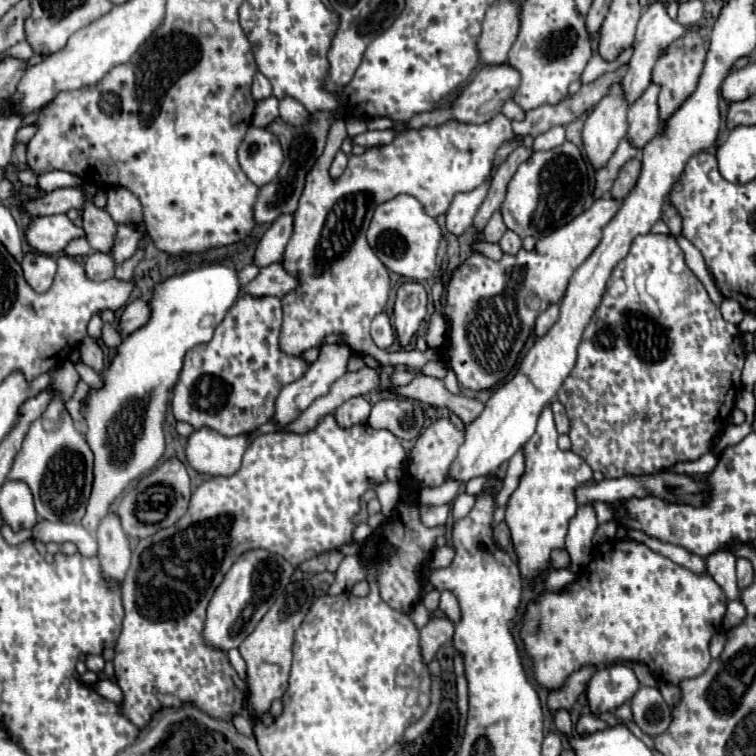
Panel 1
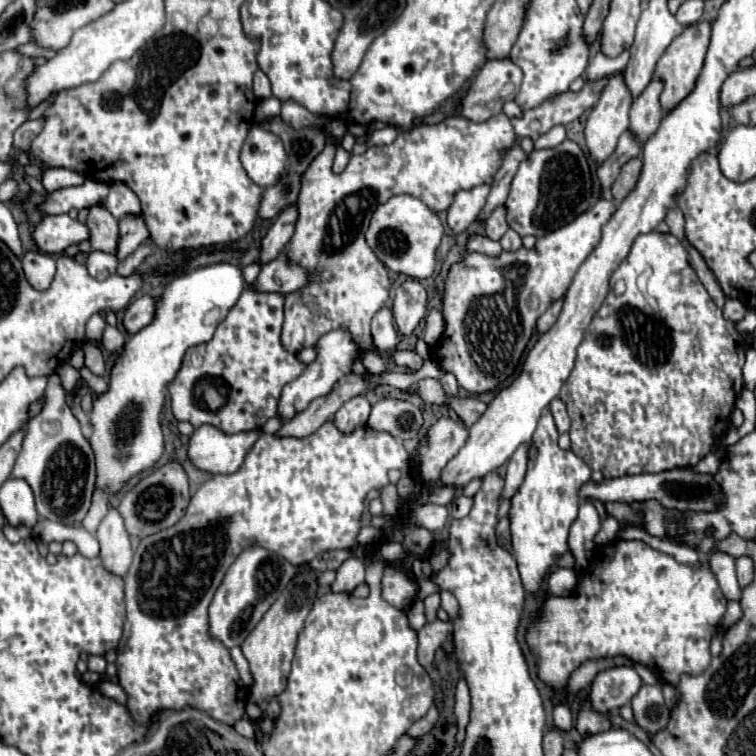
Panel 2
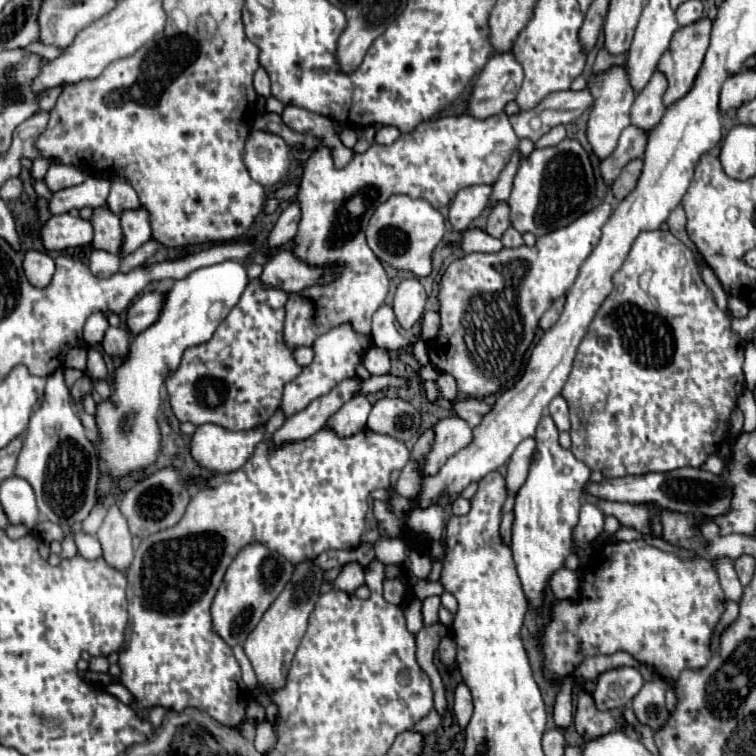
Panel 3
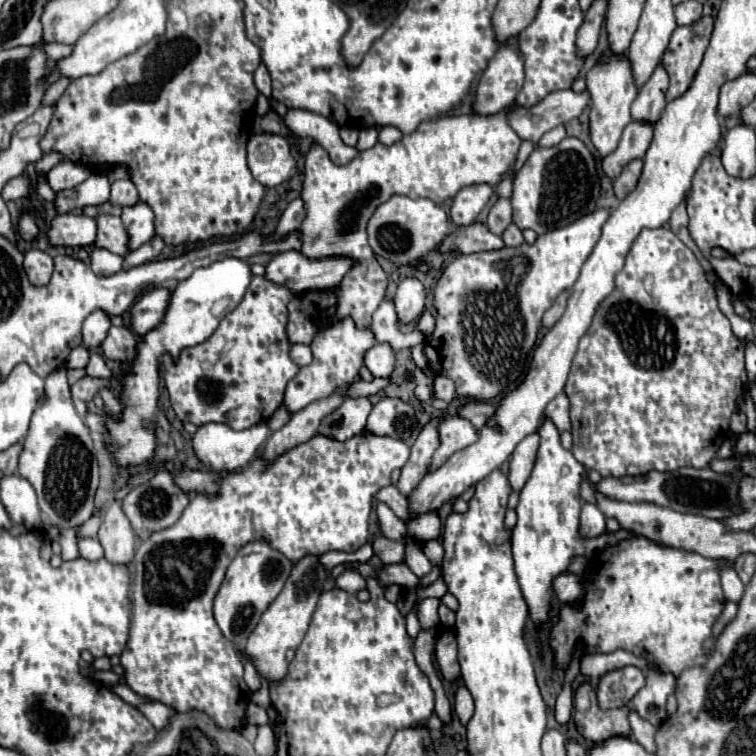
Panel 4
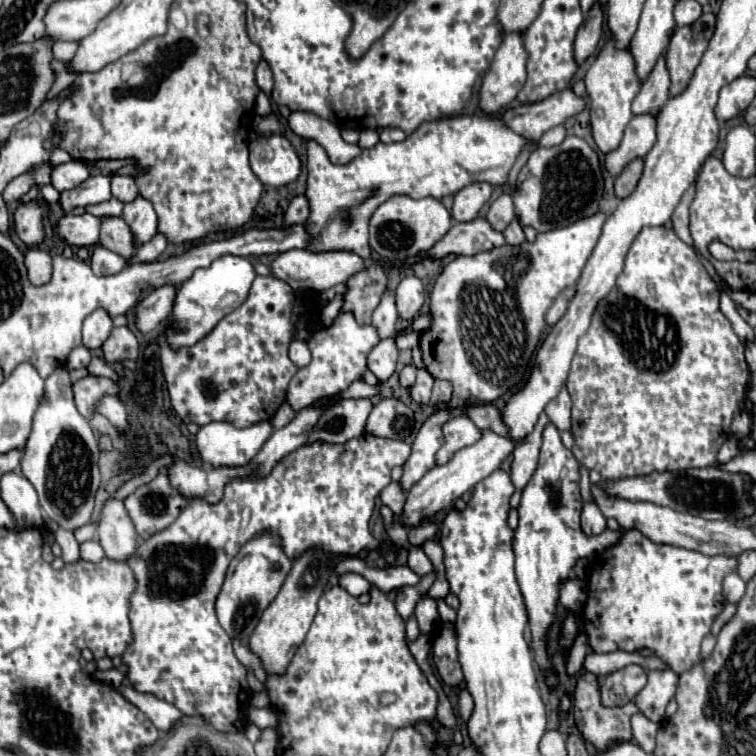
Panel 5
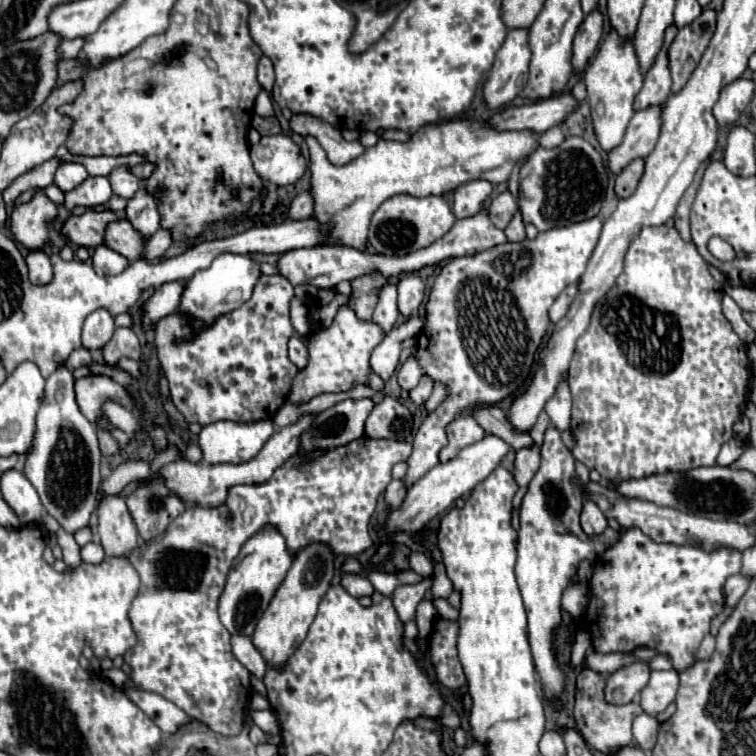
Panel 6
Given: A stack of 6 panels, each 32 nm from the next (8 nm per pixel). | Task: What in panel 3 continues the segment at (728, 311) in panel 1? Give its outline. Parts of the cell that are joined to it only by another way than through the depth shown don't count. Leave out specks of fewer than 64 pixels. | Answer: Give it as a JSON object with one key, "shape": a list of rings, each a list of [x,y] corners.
{"shape":[[[730,298],[728,304],[730,304],[730,314],[732,314],[732,316],[738,316],[738,318],[748,316],[750,306],[748,306],[744,300],[740,300],[740,298]]]}

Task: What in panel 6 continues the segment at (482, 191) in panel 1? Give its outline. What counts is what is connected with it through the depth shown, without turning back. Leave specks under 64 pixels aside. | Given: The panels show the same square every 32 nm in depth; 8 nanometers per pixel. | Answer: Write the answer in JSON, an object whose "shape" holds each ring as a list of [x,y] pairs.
{"shape":[[[472,180],[454,190],[454,212],[456,218],[472,216],[472,212],[480,210],[480,204],[486,202],[486,198],[492,192],[492,184],[486,180]]]}

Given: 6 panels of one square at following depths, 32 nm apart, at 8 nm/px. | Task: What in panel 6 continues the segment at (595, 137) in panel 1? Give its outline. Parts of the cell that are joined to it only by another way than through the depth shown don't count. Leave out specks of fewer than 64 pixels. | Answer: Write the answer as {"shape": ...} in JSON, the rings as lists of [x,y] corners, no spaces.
{"shape":[[[612,28],[608,32],[608,36],[604,38],[596,58],[590,62],[590,66],[584,74],[584,82],[588,88],[588,104],[590,104],[598,142],[604,150],[612,150],[624,138],[626,126],[628,126],[630,118],[634,116],[634,106],[632,106],[634,98],[644,84],[644,74],[638,64],[634,40],[618,36],[618,32]]]}

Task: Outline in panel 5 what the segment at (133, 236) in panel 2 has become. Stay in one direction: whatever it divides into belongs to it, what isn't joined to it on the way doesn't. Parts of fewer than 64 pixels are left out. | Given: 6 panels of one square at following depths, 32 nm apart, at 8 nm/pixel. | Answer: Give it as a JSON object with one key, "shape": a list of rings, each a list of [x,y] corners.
{"shape":[[[140,194],[136,196],[136,200],[132,200],[124,206],[122,218],[130,224],[132,232],[136,232],[136,236],[140,236],[140,244],[148,242],[158,232],[156,210],[154,210],[152,202],[142,198]]]}

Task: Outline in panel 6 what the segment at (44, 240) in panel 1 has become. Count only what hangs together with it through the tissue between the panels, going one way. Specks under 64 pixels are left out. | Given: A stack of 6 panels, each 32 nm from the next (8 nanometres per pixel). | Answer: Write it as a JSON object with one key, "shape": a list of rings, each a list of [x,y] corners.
{"shape":[[[86,210],[86,214],[82,216],[70,216],[64,224],[64,232],[66,236],[70,236],[70,240],[78,246],[86,246],[86,248],[96,248],[100,244],[104,244],[104,232],[108,228],[108,224],[116,222],[116,220],[124,220],[126,214],[124,212],[114,212],[114,210]]]}

